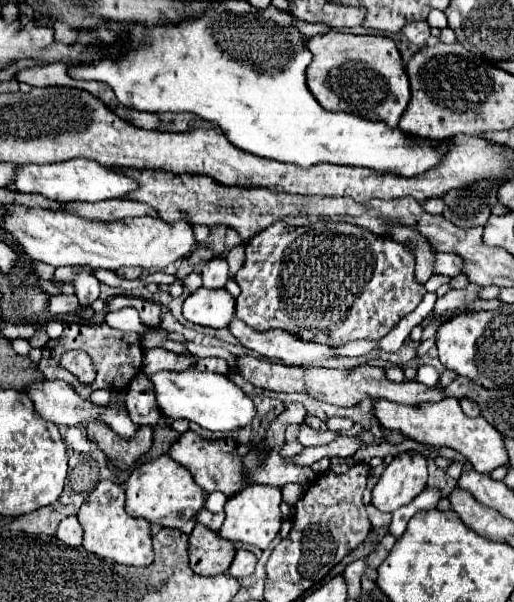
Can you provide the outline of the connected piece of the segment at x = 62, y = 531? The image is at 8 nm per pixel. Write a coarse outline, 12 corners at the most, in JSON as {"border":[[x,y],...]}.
{"border":[[76,516],[60,522],[56,536],[68,546],[82,546],[84,530]]}

